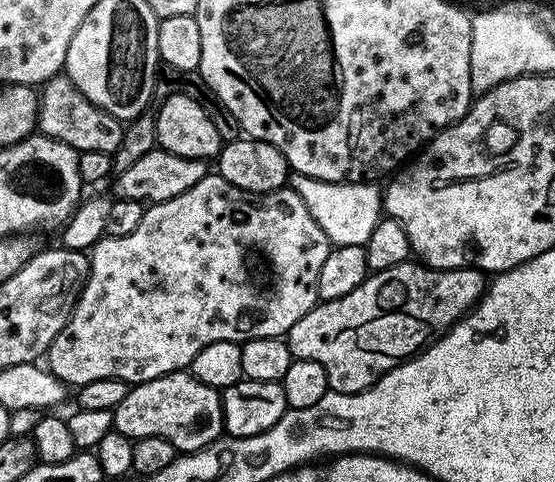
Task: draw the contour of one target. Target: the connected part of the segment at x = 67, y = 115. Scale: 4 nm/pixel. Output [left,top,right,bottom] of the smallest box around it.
[36,76,125,155]

